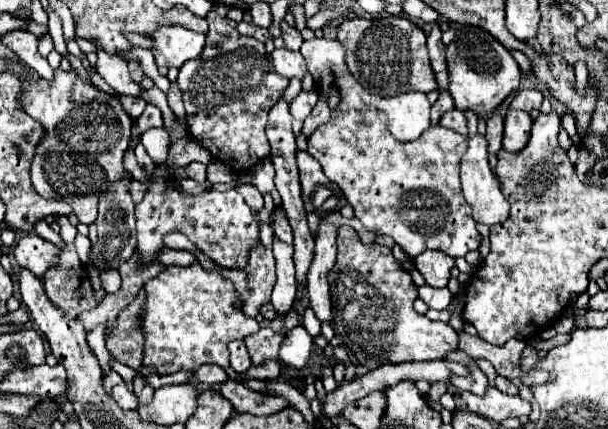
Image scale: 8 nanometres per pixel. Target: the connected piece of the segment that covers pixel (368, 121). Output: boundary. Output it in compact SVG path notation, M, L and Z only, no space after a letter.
M371 108L371 112L365 112L363 124L359 122L357 112L345 112L335 124L329 122L317 128L307 142L307 152L321 164L325 176L343 190L347 202L355 210L355 218L359 218L367 230L377 232L379 236L391 236L409 256L417 256L419 252L431 248L459 258L479 248L481 234L475 228L475 220L471 220L471 210L467 208L459 188L459 162L467 150L467 136L459 136L457 132L437 124L427 128L419 140L399 144L387 132L383 116Z

